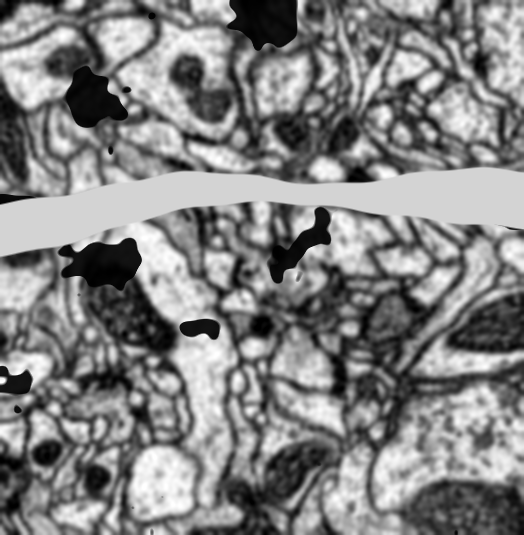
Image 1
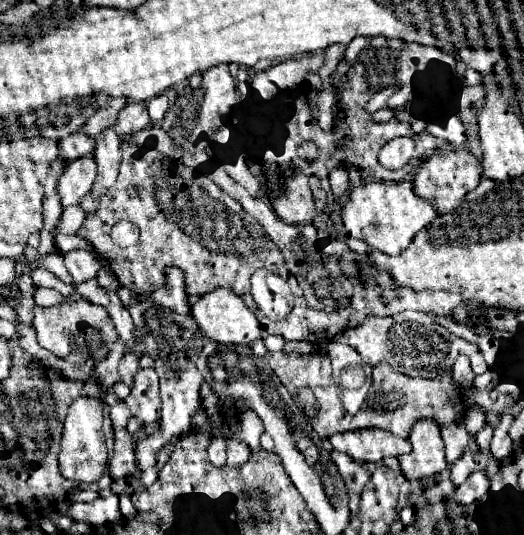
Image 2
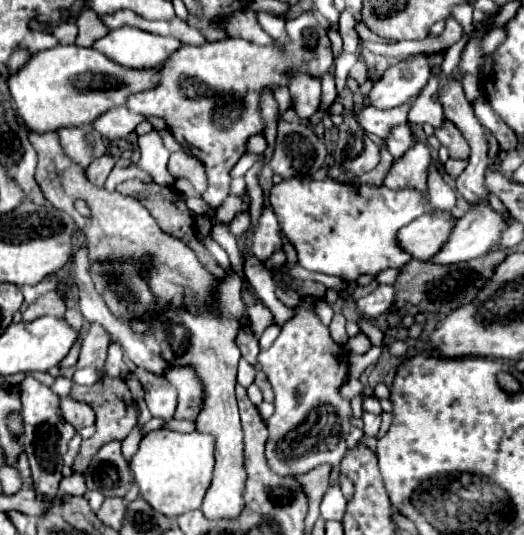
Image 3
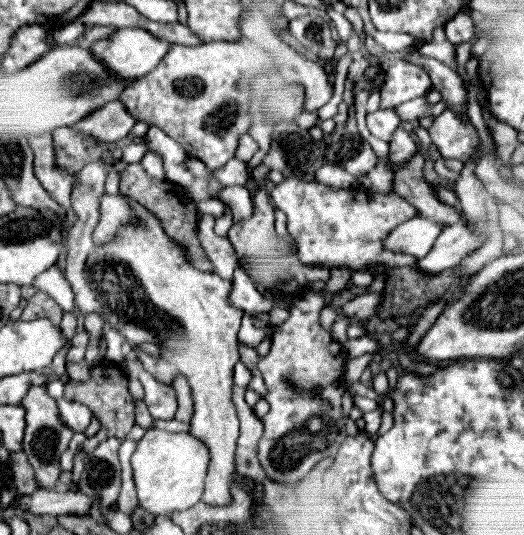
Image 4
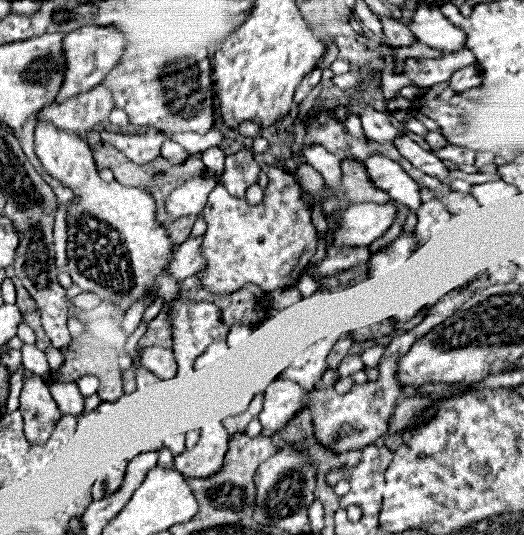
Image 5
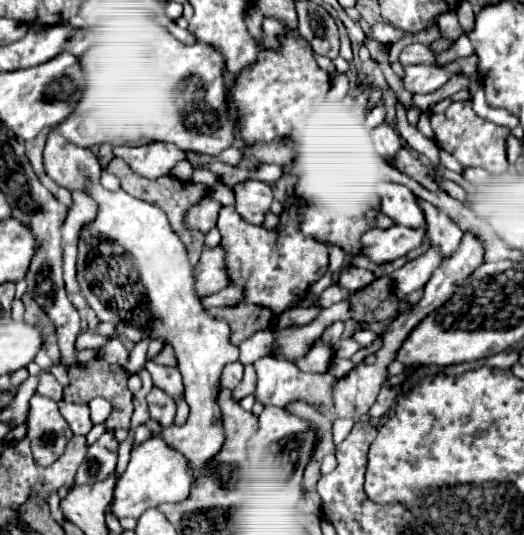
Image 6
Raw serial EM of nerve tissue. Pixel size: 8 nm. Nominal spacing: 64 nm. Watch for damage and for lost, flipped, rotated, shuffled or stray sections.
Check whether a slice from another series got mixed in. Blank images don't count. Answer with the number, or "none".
2

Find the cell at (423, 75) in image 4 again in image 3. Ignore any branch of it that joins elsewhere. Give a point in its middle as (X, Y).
(403, 80)

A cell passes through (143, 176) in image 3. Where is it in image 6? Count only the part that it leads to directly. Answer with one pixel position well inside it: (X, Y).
(134, 271)

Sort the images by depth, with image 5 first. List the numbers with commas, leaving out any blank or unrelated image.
5, 6, 1, 4, 3

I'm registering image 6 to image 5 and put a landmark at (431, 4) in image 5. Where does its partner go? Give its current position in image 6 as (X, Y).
(433, 8)

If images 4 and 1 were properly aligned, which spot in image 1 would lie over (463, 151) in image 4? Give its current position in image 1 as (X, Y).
(461, 129)

